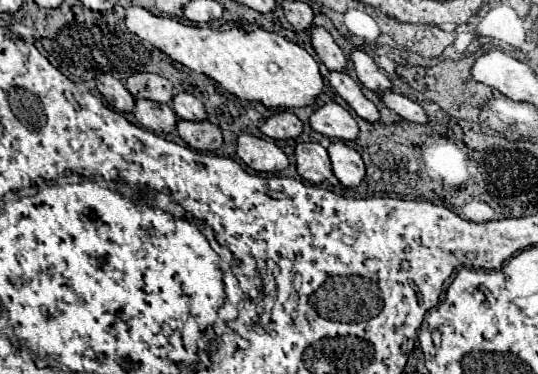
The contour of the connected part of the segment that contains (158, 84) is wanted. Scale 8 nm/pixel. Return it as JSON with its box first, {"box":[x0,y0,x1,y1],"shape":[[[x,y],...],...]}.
{"box":[125,73,175,103],"shape":[[[135,73],[127,77],[125,87],[135,99],[151,99],[159,103],[169,103],[175,95],[171,81],[155,73]]]}

